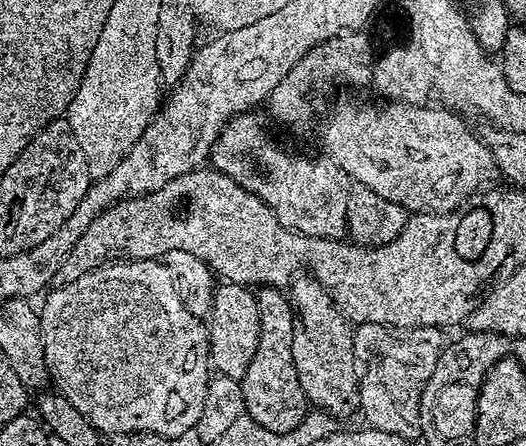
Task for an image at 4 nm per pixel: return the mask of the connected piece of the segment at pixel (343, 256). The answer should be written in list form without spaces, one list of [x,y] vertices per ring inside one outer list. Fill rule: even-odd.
[[[197,169],[195,171],[191,171],[190,173],[182,173],[182,177],[174,177],[174,181],[166,181],[166,185],[162,185],[162,189],[158,189],[154,193],[150,193],[149,195],[142,195],[138,196],[136,198],[130,198],[130,199],[122,199],[119,203],[116,203],[113,205],[113,207],[108,207],[104,211],[101,211],[100,216],[97,217],[95,221],[90,225],[90,229],[86,229],[86,233],[82,233],[82,237],[78,237],[78,245],[74,245],[74,249],[70,249],[70,253],[66,257],[66,261],[62,261],[62,265],[58,269],[56,273],[54,273],[54,277],[51,281],[51,286],[53,288],[58,287],[65,287],[66,285],[70,285],[74,281],[78,281],[78,277],[82,277],[85,275],[87,271],[94,271],[98,267],[105,266],[113,261],[127,261],[129,259],[160,259],[161,257],[167,256],[168,252],[173,251],[174,249],[186,249],[186,253],[194,253],[194,257],[198,257],[203,263],[207,263],[208,267],[220,278],[221,280],[227,281],[229,283],[235,283],[241,287],[246,287],[249,289],[256,289],[256,288],[262,288],[262,287],[276,287],[279,289],[284,289],[291,284],[292,280],[297,278],[301,274],[301,272],[307,273],[311,278],[317,279],[323,287],[328,290],[330,293],[330,297],[334,302],[336,303],[336,308],[338,308],[339,311],[342,312],[344,316],[347,317],[353,324],[359,325],[362,323],[377,323],[378,325],[386,325],[387,327],[398,327],[401,329],[411,329],[413,327],[438,327],[441,329],[447,328],[447,323],[455,323],[456,325],[463,324],[465,320],[462,317],[462,313],[466,313],[465,311],[454,311],[454,303],[448,303],[448,287],[444,287],[446,283],[440,283],[438,281],[438,277],[435,273],[428,273],[428,275],[425,277],[425,279],[420,279],[419,271],[420,267],[418,264],[415,263],[415,259],[420,263],[420,265],[428,264],[430,265],[430,213],[420,213],[420,215],[417,217],[415,216],[414,222],[410,221],[408,222],[405,227],[404,231],[402,233],[398,233],[398,237],[394,237],[394,241],[390,241],[389,243],[383,243],[380,247],[361,247],[359,243],[355,241],[345,241],[344,239],[319,239],[318,237],[310,237],[309,235],[303,235],[302,233],[298,233],[297,231],[292,231],[289,229],[286,225],[282,225],[282,221],[278,221],[278,217],[275,213],[270,209],[270,205],[266,205],[266,201],[262,201],[260,198],[258,198],[257,195],[254,193],[250,193],[248,190],[246,190],[245,187],[242,185],[238,185],[238,181],[234,181],[230,177],[226,177],[222,174],[222,172],[217,171],[215,169]]]

